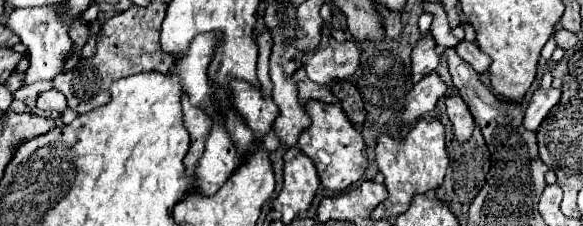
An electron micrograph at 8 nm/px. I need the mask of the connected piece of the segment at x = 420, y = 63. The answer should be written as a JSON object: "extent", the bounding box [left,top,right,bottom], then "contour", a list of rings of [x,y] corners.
{"extent":[411,34,439,84],"contour":[[[431,34],[421,36],[411,52],[411,80],[417,84],[421,78],[431,74],[439,64],[439,54],[435,50],[435,38]]]}

